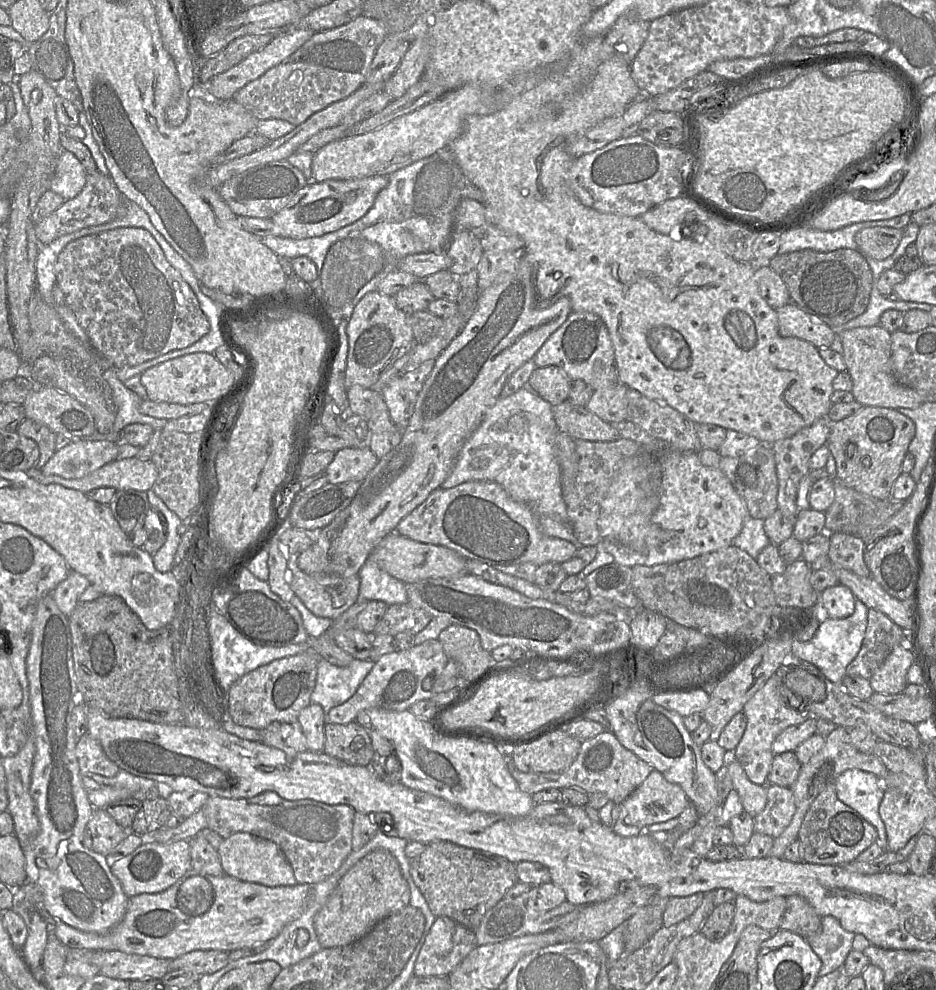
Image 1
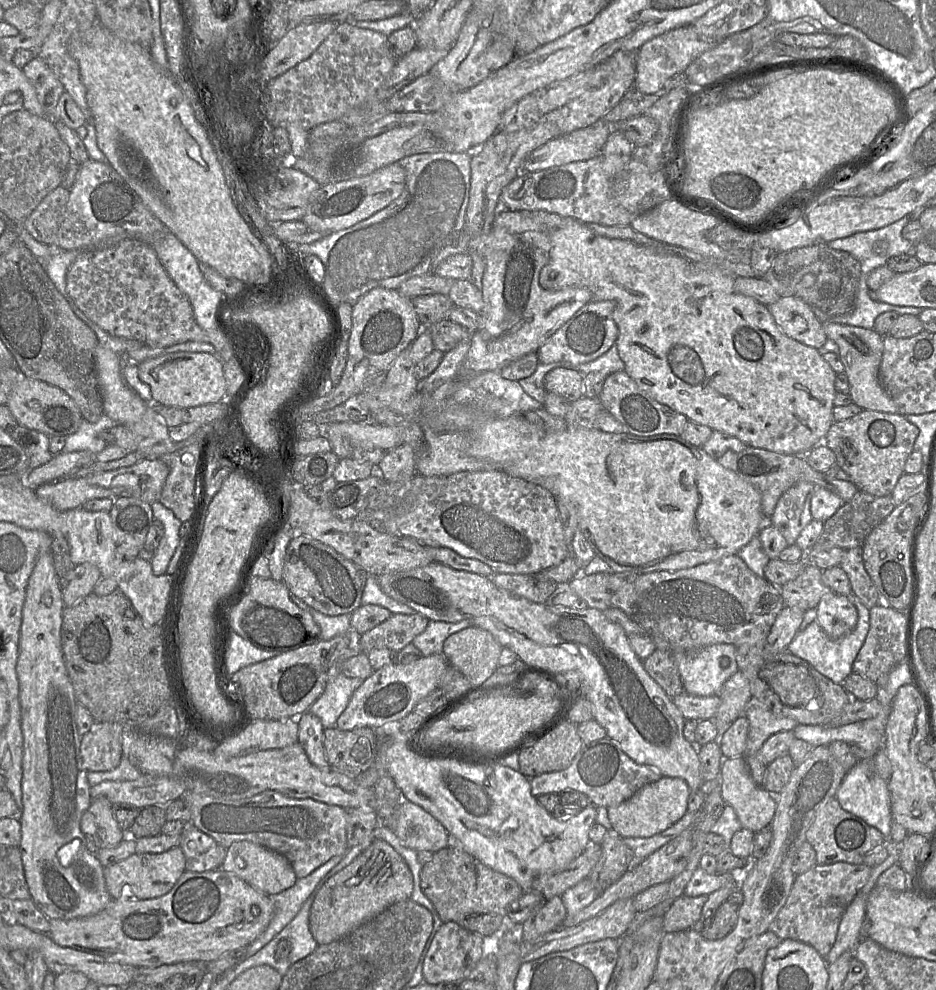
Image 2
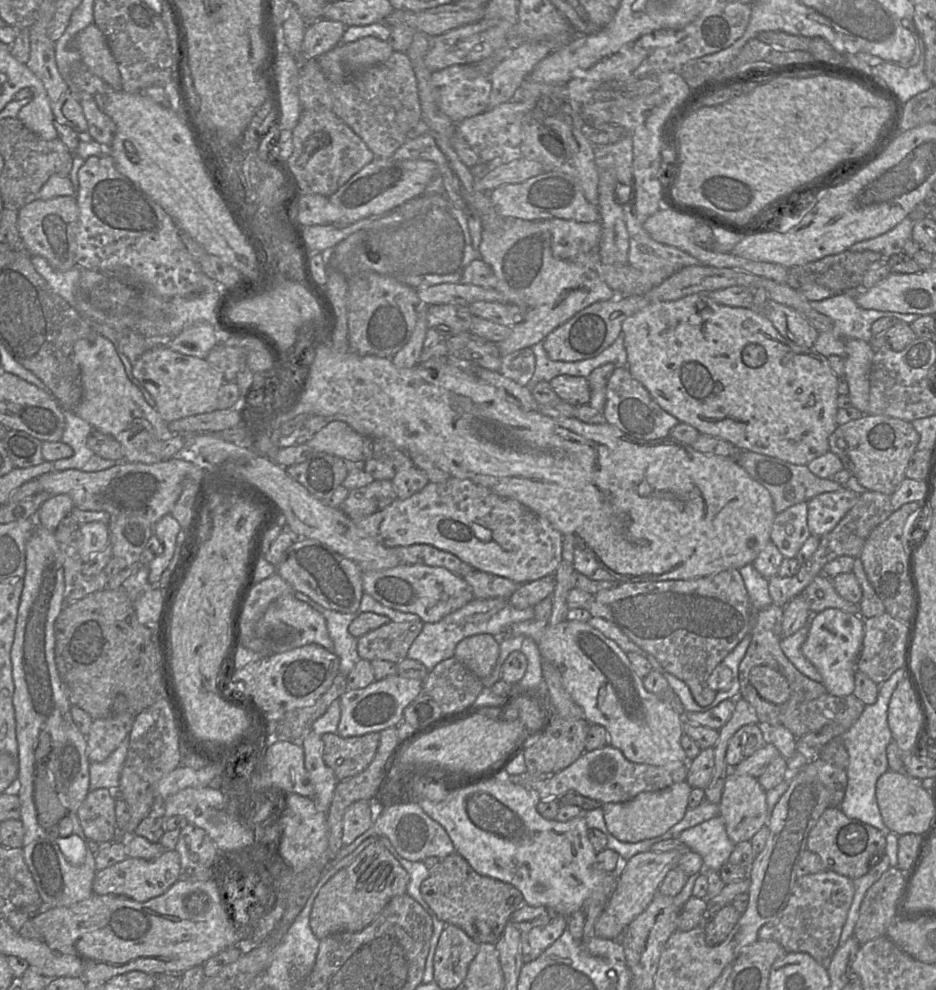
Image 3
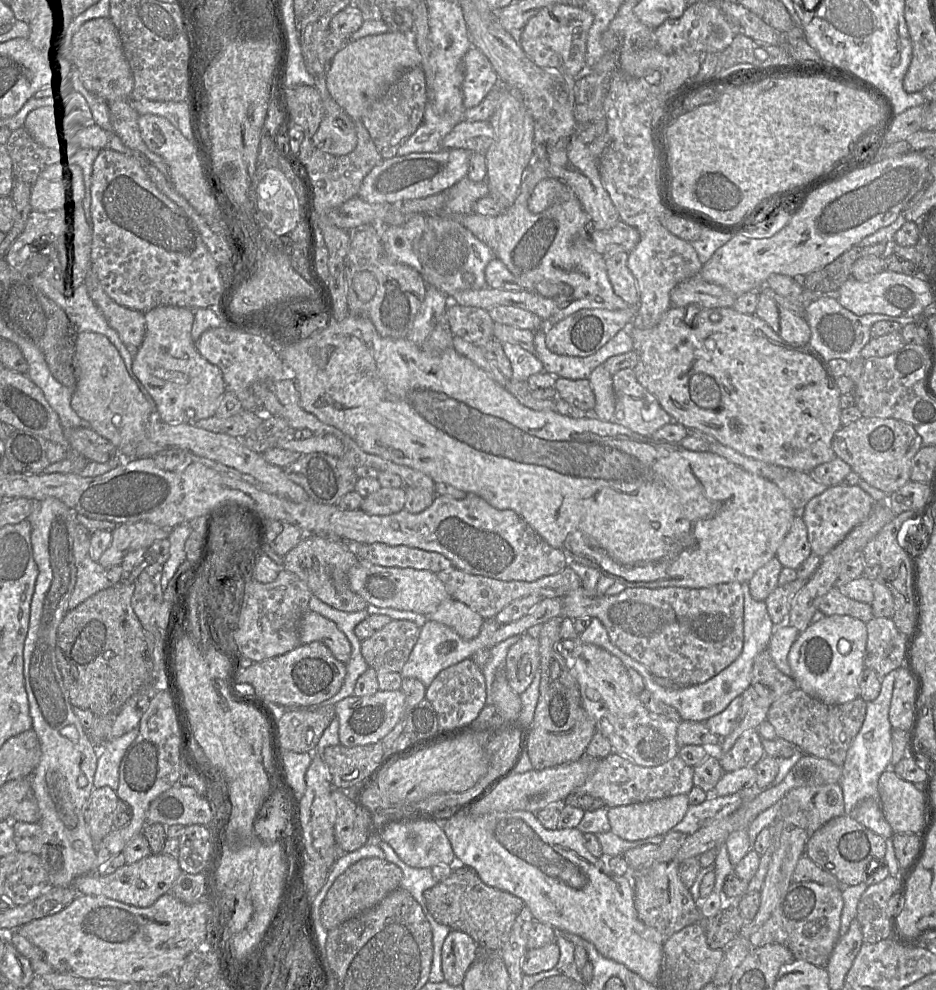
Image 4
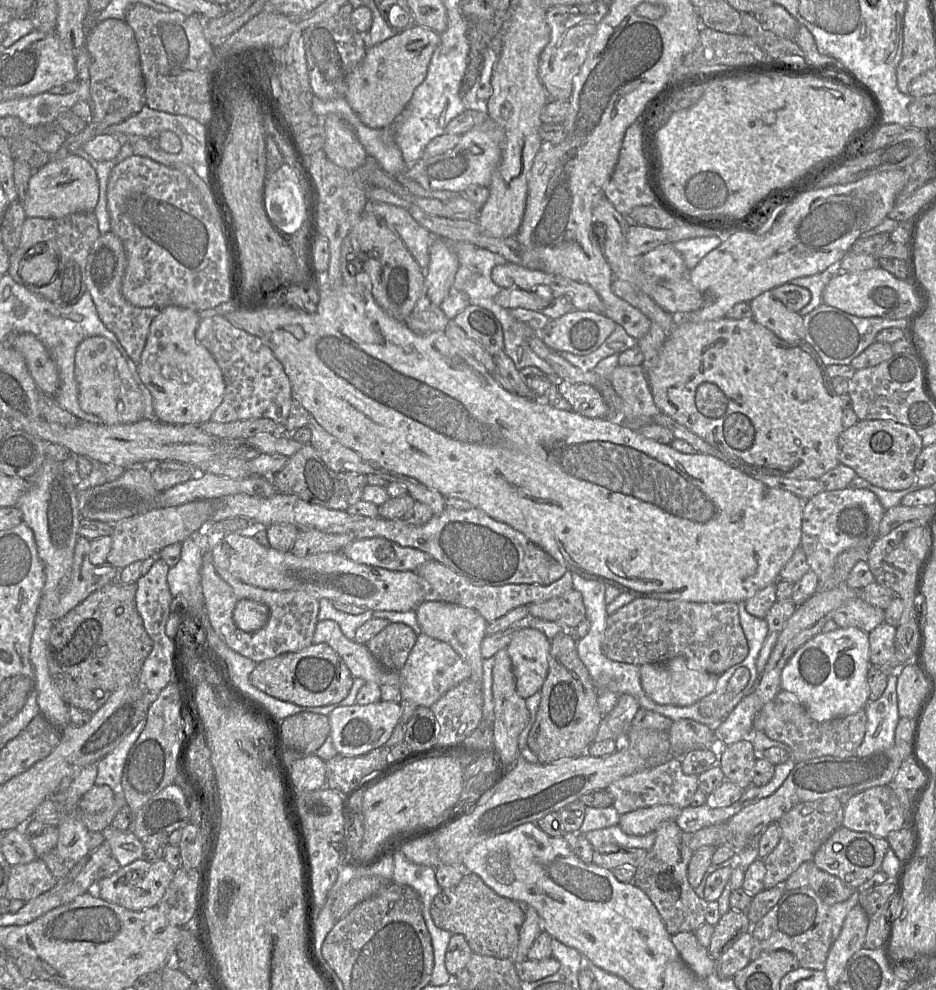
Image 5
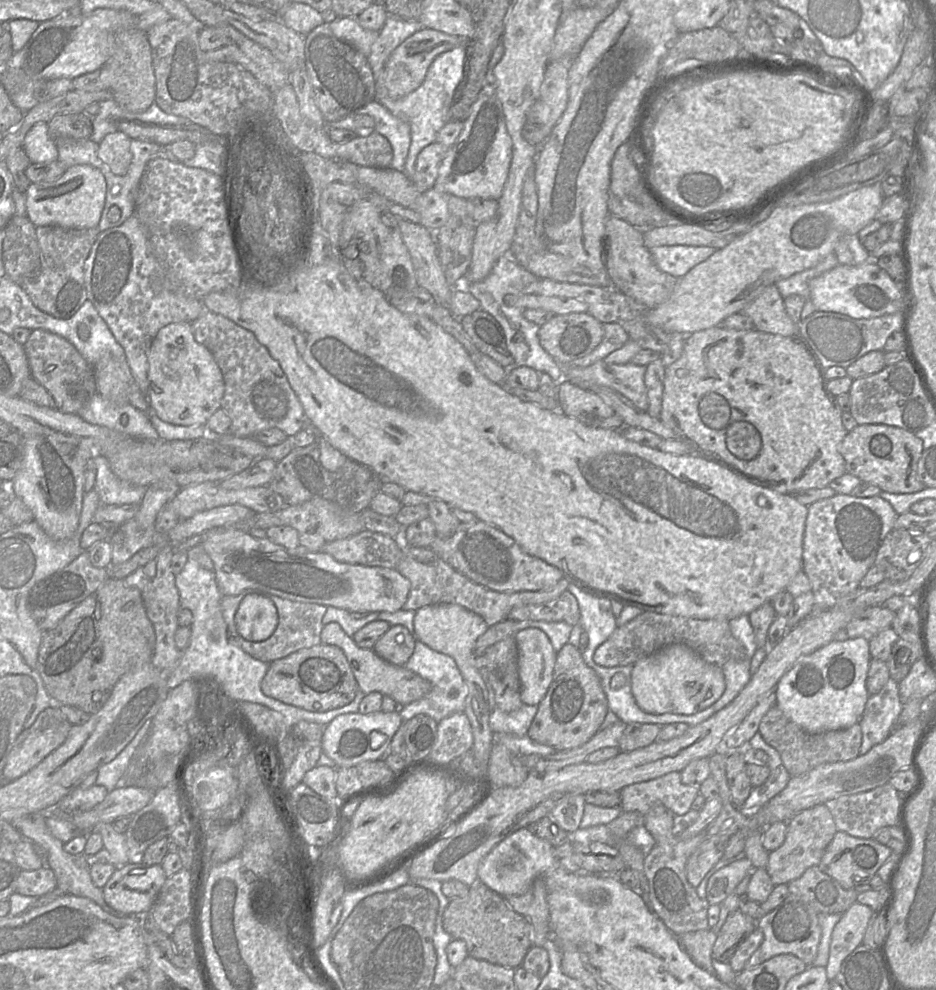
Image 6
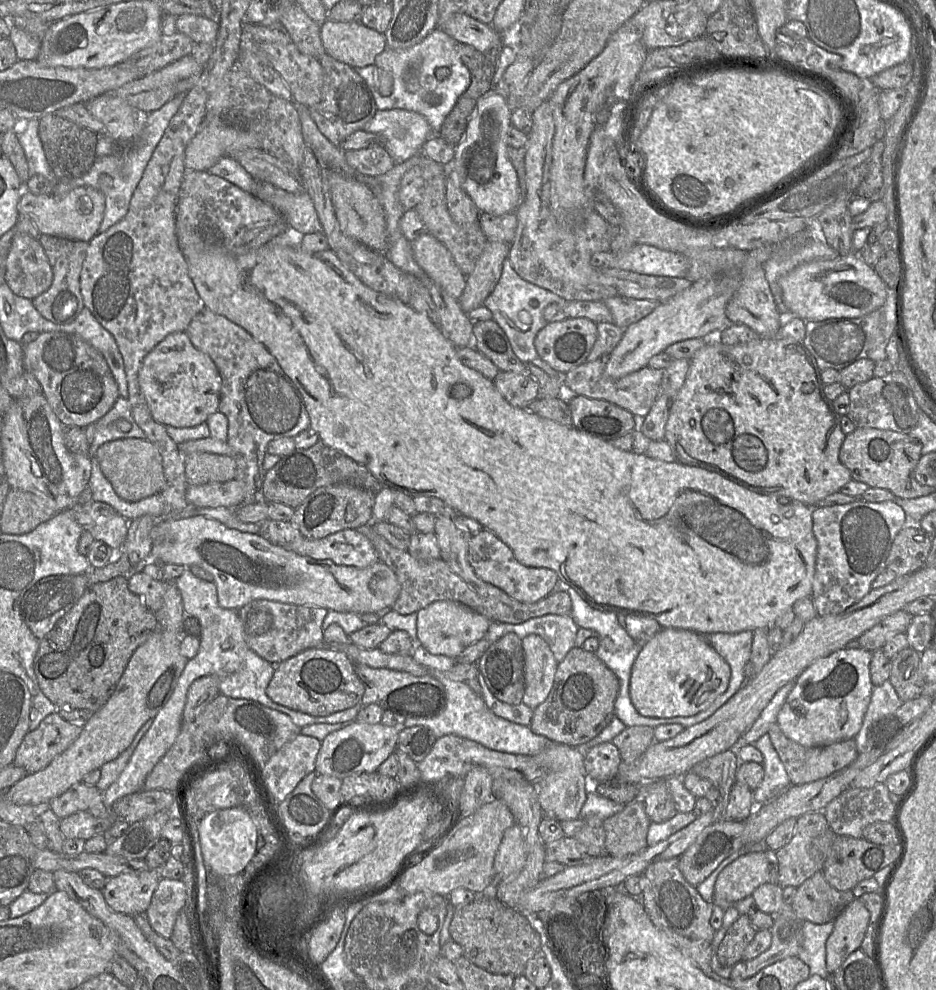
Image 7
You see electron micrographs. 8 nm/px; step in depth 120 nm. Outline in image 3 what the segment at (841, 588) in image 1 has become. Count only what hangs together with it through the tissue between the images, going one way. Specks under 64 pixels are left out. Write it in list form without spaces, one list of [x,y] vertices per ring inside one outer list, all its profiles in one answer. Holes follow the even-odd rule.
[[[828,608],[819,612],[809,626],[807,639],[801,647],[802,654],[816,667],[822,677],[821,683],[833,696],[853,694],[854,676],[857,670],[857,659],[862,649],[864,639],[864,624],[861,616],[844,612],[836,608]]]

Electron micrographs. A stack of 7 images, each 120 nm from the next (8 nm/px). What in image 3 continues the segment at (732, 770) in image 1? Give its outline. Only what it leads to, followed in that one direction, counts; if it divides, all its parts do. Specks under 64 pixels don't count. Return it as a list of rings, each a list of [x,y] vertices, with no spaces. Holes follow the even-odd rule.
[[[730,770],[719,805],[728,837],[734,844],[751,841],[767,825],[766,790],[757,778],[737,775]]]

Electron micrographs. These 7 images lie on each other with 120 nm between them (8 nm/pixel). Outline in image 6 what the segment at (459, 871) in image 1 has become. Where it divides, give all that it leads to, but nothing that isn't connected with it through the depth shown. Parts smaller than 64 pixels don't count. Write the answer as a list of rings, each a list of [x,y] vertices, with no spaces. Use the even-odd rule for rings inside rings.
[[[478,881],[469,886],[465,897],[449,898],[443,914],[443,927],[454,939],[464,940],[468,955],[507,968],[521,966],[531,945],[530,924],[515,912],[505,898]]]

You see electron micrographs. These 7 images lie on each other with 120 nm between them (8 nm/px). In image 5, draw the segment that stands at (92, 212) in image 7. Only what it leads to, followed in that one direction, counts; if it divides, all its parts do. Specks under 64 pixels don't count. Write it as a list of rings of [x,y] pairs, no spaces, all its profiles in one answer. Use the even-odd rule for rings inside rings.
[[[71,154],[61,160],[51,159],[33,171],[22,204],[27,217],[61,218],[78,212],[94,212],[99,199],[99,182],[95,169],[84,158]]]

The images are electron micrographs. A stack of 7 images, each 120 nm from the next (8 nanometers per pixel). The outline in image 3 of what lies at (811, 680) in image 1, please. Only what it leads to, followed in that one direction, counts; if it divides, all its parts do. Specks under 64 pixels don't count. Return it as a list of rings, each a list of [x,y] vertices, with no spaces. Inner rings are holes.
[[[769,666],[753,667],[749,680],[759,695],[769,702],[781,705],[790,699],[791,692],[787,679]]]

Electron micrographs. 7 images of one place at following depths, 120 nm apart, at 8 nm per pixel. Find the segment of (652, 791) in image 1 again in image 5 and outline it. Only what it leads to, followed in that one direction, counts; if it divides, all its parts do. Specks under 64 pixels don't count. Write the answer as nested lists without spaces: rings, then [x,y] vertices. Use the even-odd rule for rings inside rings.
[[[657,805],[620,815],[618,825],[628,835],[644,836],[654,833],[664,821],[675,821],[682,809],[674,805]]]

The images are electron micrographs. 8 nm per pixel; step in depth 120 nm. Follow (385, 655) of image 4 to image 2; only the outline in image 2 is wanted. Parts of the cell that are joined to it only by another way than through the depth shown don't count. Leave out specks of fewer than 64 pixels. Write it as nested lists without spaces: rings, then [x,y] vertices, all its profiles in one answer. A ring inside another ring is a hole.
[[[392,614],[387,620],[359,636],[364,653],[387,648],[399,652],[421,634],[430,620],[422,614]]]

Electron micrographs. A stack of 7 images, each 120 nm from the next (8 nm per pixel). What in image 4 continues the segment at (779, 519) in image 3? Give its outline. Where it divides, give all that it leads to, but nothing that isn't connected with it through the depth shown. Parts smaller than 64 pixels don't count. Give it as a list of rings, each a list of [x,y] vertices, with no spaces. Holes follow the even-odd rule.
[[[800,512],[794,517],[791,527],[779,546],[776,557],[783,567],[797,570],[812,553],[807,527]]]

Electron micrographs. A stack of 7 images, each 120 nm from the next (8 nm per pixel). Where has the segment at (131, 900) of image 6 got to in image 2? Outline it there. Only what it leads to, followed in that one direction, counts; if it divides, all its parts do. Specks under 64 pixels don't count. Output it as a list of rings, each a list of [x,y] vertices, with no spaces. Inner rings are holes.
[[[180,846],[166,852],[135,853],[125,860],[104,867],[106,889],[112,899],[147,900],[167,894],[186,871],[186,859]]]

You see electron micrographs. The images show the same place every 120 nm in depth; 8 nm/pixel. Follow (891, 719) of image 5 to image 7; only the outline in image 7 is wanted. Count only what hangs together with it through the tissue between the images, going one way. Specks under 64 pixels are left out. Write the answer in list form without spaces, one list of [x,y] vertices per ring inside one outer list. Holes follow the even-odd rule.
[[[889,679],[873,687],[862,726],[854,738],[858,754],[864,751],[870,726],[878,719],[894,713],[902,703]]]

